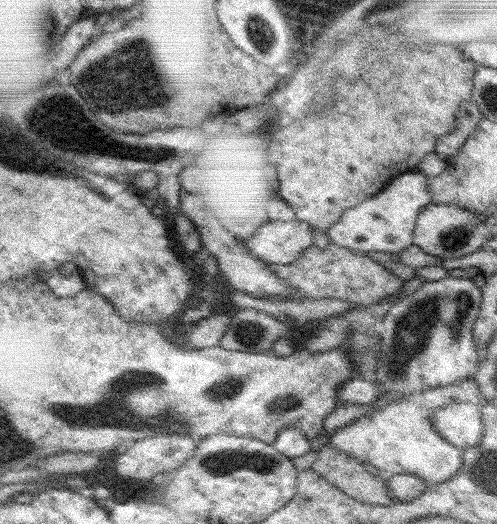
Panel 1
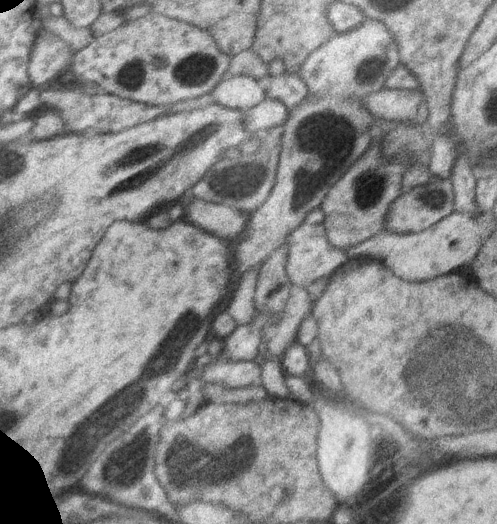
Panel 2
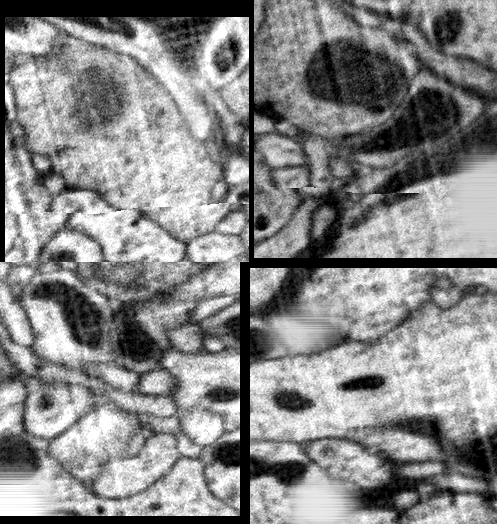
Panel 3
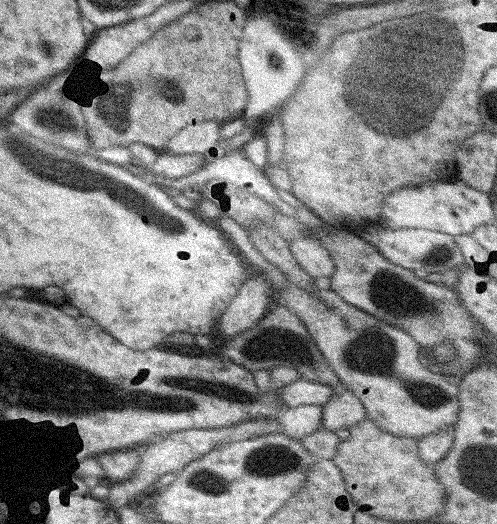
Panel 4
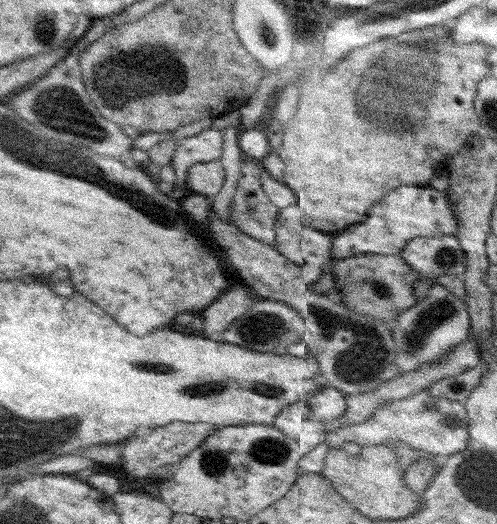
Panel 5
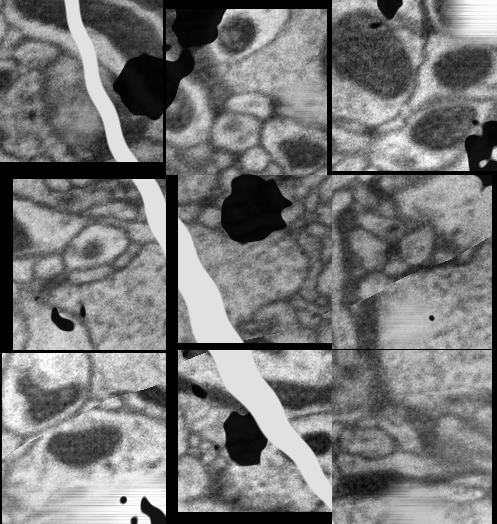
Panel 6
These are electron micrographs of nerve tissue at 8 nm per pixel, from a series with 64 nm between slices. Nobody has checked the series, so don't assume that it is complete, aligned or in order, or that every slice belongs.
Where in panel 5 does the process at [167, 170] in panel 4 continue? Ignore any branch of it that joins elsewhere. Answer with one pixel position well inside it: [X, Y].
[206, 147]

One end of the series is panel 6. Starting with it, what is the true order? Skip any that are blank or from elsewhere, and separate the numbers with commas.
6, 1, 3, 5, 2, 4

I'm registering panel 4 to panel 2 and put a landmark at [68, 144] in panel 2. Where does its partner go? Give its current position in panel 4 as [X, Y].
[124, 438]

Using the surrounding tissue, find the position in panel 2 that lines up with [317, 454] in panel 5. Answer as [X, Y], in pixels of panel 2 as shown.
[246, 67]

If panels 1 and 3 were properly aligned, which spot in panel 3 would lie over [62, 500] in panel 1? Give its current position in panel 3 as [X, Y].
[445, 506]

